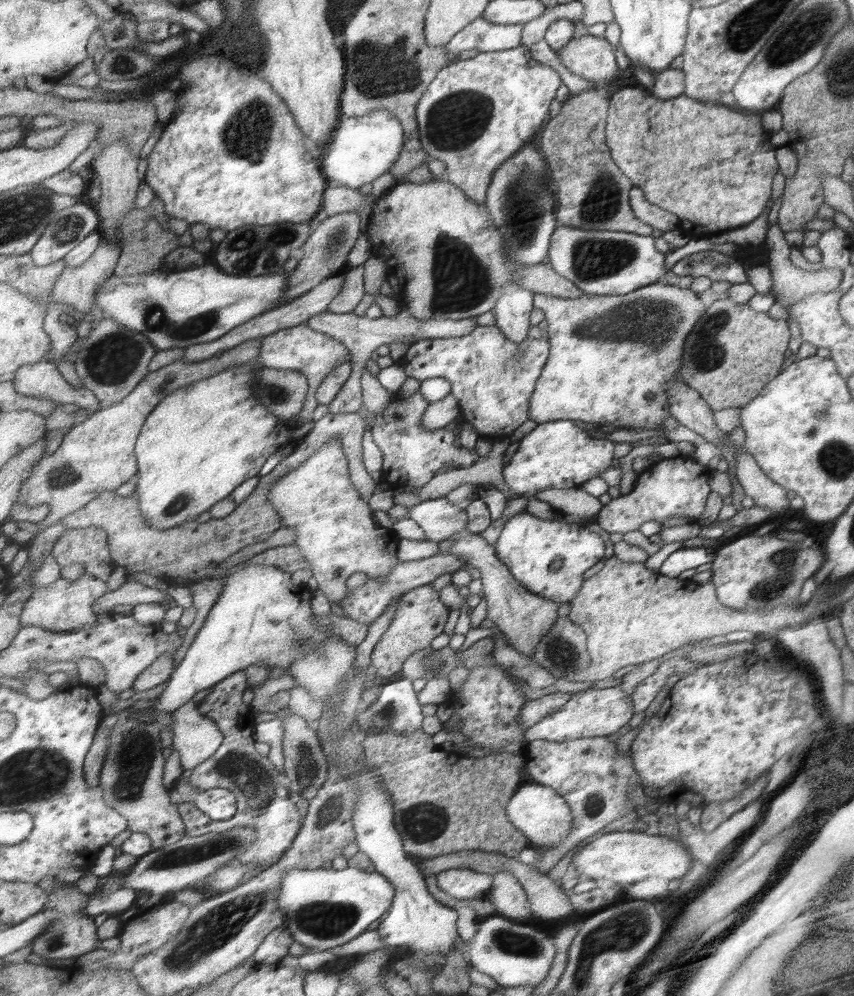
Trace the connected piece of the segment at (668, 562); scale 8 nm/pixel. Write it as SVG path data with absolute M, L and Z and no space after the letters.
M679 548L673 554L669 554L665 558L665 562L659 568L659 574L669 576L669 578L677 578L679 572L687 570L687 568L697 568L701 564L713 562L715 554L711 552L711 548Z

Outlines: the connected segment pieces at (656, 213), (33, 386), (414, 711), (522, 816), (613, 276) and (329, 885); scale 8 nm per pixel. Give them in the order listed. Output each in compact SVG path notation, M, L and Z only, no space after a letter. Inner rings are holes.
M635 186L631 192L631 204L633 204L637 218L641 218L641 222L647 224L649 228L669 232L669 230L675 230L679 224L679 216L655 206L655 204L649 204L649 200L645 198L645 194L639 186Z
M39 362L33 366L23 366L17 372L17 378L13 382L17 384L17 390L21 394L31 396L31 398L51 400L51 402L57 402L59 406L77 404L77 406L89 408L89 410L101 408L99 396L85 386L73 388L61 376L55 362Z
M395 678L381 686L381 696L359 716L361 730L399 730L413 732L423 728L425 716L415 680Z
M525 784L509 804L509 820L531 840L531 846L551 846L555 842L563 842L573 830L573 810L569 802L559 796L553 788L545 784Z
M561 222L557 226L557 232L553 234L551 254L549 254L549 264L559 274L573 280L577 284L577 288L581 288L589 296L627 296L627 294L633 294L635 290L661 282L663 274L669 270L665 266L665 262L667 262L665 256L655 250L653 236L621 232L621 230L587 230L581 226L567 226Z
M291 868L283 872L281 878L281 892L279 892L279 910L285 914L285 922L283 922L283 930L289 930L291 936L305 946L309 952L313 952L315 948L319 952L325 950L333 950L337 946L343 946L351 940L355 940L357 936L369 932L371 924L375 924L385 912L389 912L393 908L397 896L397 888L395 884L381 872L365 872L361 868L345 868L345 870L337 870L337 868Z

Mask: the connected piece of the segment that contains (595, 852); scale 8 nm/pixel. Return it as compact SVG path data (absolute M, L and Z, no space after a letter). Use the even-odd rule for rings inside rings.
M607 832L593 842L587 842L581 846L573 858L571 864L575 866L575 872L579 880L609 880L619 884L635 884L649 876L659 876L665 880L681 878L691 868L691 854L687 848L679 846L679 842L673 842L667 836L647 836L645 832Z

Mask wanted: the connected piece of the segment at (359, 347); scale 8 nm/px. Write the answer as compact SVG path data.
M403 310L401 314L397 314L395 318L379 318L379 320L371 320L367 316L357 316L357 314L335 314L335 312L325 312L325 314L317 314L317 318L307 322L309 328L327 334L331 340L343 342L347 346L347 350L353 354L353 376L347 380L347 384L341 388L341 392L337 394L337 398L329 404L329 414L359 414L361 408L365 406L365 390L363 390L363 370L369 358L373 358L373 354L377 352L379 346L383 344L391 344L391 342L405 342L409 338L417 338L417 340L435 340L435 338L465 338L467 334L473 334L477 330L477 318L469 318L469 320L433 320L433 322L417 322L415 318L409 316L407 310Z

